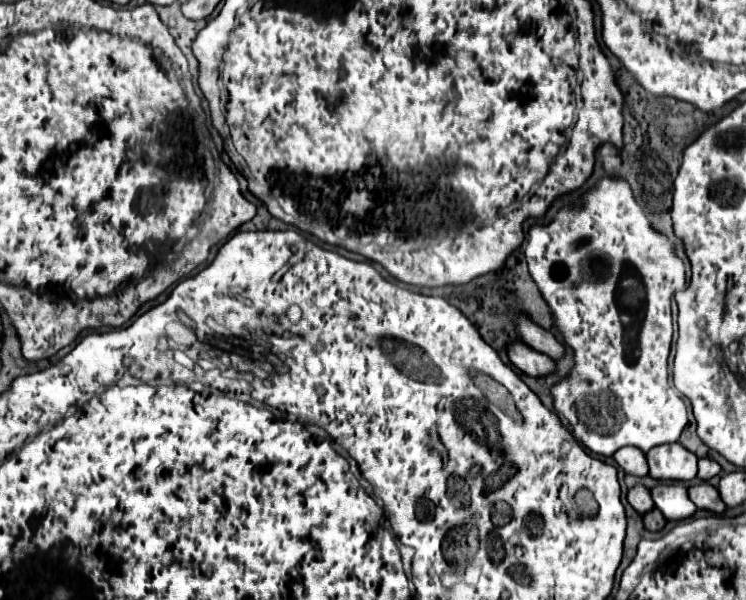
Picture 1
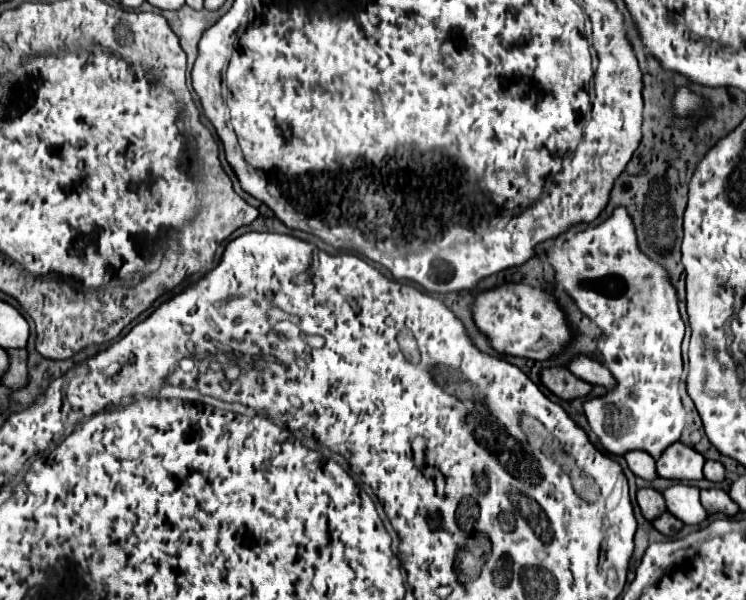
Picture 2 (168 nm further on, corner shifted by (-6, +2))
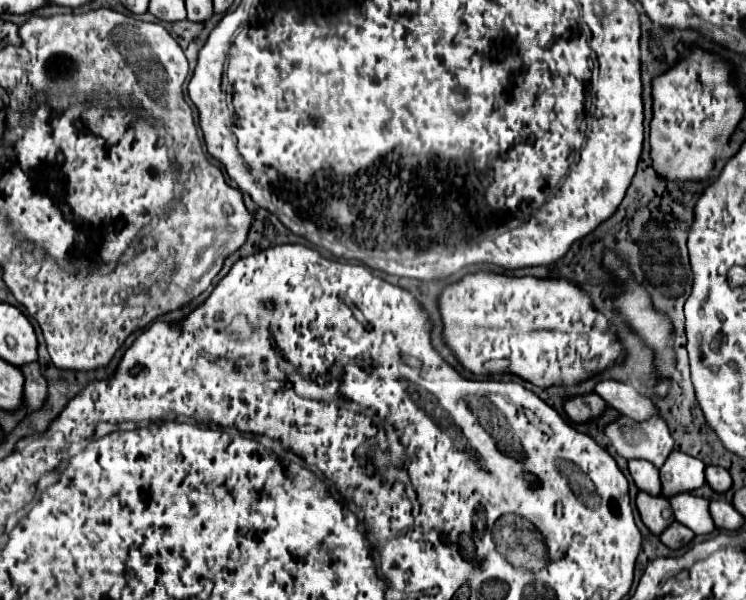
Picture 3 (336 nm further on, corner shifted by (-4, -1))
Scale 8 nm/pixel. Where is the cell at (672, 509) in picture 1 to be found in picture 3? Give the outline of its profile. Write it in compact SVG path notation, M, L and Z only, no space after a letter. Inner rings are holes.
M679 493L669 499L673 507L675 521L689 527L695 535L707 535L715 529L709 513L709 499L697 497L693 493Z

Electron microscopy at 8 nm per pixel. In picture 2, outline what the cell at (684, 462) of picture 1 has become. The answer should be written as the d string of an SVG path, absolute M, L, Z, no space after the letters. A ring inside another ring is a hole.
M675 442L657 460L657 474L669 480L701 480L705 458L691 446Z

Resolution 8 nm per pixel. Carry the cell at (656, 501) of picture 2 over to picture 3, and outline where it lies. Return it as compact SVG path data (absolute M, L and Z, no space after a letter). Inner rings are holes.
M639 493L637 495L637 509L639 509L639 515L643 519L643 523L647 525L647 529L653 533L653 535L659 535L663 533L669 523L673 523L673 519L663 519L663 509L669 507L669 501L665 497L653 497L649 493Z

